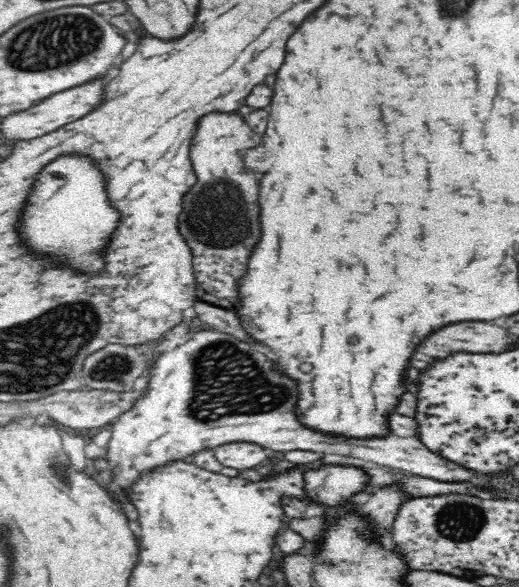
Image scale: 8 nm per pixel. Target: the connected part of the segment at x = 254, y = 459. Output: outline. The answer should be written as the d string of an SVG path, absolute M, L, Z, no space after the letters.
M248 442L224 444L224 446L217 446L213 452L222 466L236 468L239 471L265 464L264 460L268 458L268 454L262 446L248 444Z

